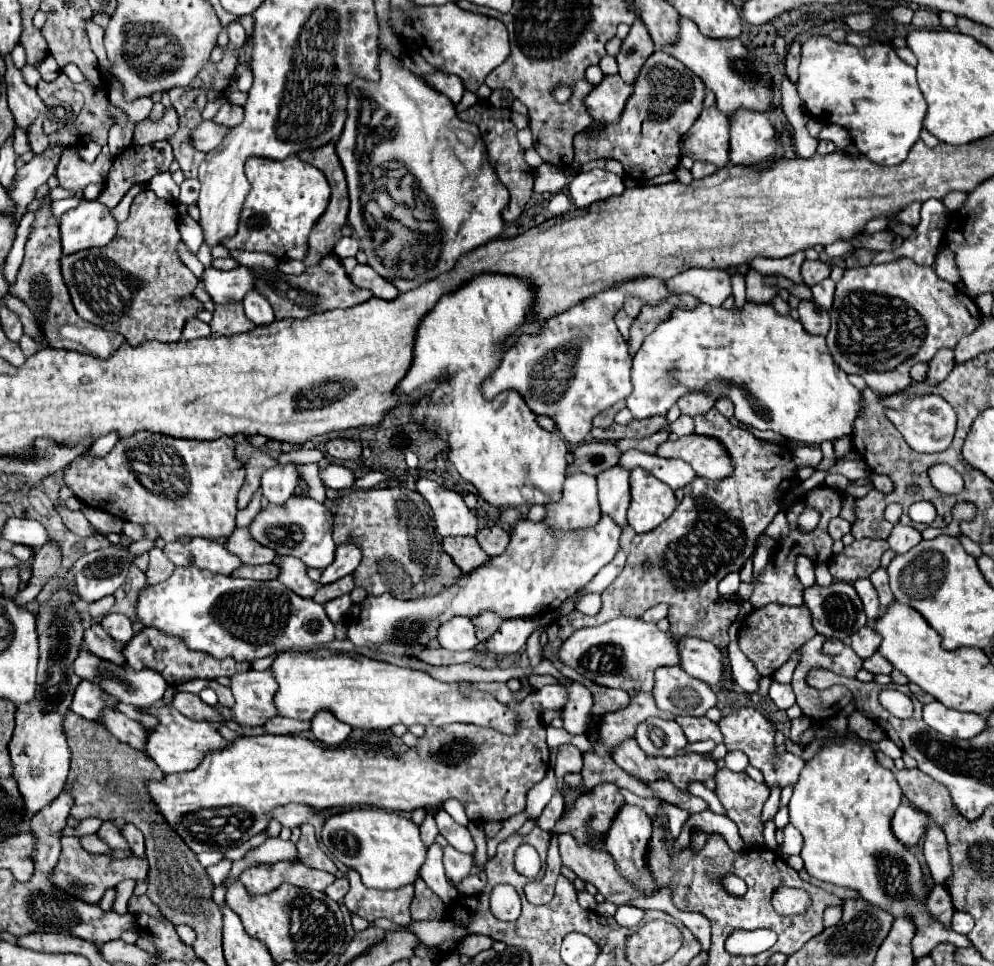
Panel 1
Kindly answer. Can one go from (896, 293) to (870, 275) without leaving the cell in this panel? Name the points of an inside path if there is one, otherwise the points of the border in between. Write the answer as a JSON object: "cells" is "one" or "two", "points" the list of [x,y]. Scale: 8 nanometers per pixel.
{"cells":"one","points":[[886,278]]}

